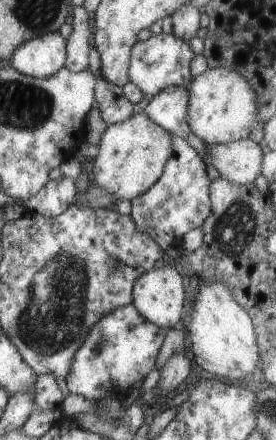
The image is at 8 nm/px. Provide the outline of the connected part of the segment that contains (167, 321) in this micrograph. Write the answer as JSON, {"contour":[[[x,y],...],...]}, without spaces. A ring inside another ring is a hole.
{"contour":[[[167,262],[161,268],[153,267],[136,278],[133,284],[133,304],[149,321],[165,330],[173,328],[185,316],[187,303],[185,301],[185,286],[183,278],[173,263]]]}

